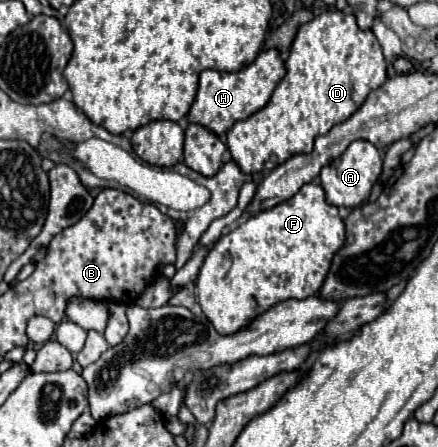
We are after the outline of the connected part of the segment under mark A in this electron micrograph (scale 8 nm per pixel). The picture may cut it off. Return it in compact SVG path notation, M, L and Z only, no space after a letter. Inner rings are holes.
M354 140L346 152L336 158L330 166L324 166L320 172L320 186L326 192L326 202L332 206L346 206L346 208L356 208L364 204L370 196L372 186L382 174L382 158L376 146L372 146L366 140Z

